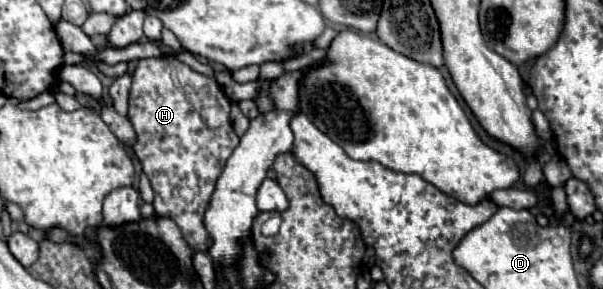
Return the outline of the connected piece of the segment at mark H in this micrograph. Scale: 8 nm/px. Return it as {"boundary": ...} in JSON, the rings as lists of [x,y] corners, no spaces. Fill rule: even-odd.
{"boundary":[[[173,56],[147,58],[139,60],[135,68],[127,118],[137,134],[133,152],[155,192],[155,214],[159,218],[171,218],[193,250],[209,252],[211,236],[207,236],[203,216],[217,178],[239,144],[229,118],[229,98],[213,76],[199,74]],[[181,188],[195,192],[193,202],[185,202],[179,196]]]}

